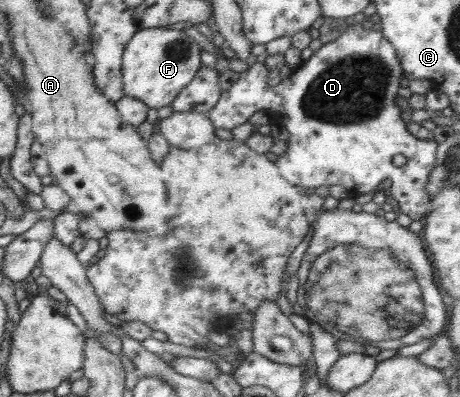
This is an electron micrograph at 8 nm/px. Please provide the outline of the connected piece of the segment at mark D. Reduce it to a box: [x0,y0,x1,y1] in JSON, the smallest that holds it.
[206,22,440,221]

